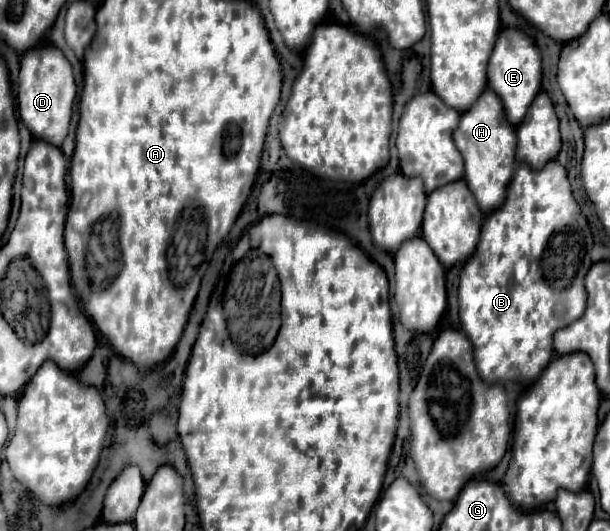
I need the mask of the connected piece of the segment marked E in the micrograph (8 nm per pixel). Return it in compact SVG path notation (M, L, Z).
M503 29L493 49L493 57L489 59L487 77L489 77L487 87L493 93L497 93L497 97L501 97L509 123L517 127L541 89L541 55L537 45L519 29Z

